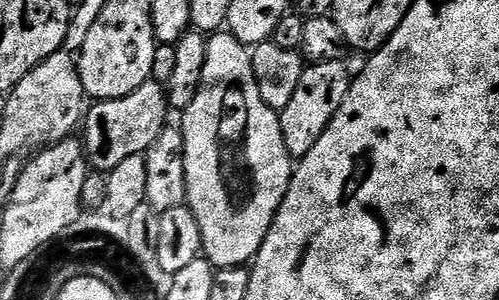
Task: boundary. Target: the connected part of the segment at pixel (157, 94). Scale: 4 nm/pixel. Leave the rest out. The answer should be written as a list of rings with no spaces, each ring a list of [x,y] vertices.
[[[154,79],[121,99],[101,101],[92,106],[92,109],[90,106],[86,110],[85,120],[81,125],[81,140],[92,170],[110,171],[117,167],[117,163],[129,159],[129,155],[146,154],[147,148],[168,124],[167,90]]]

